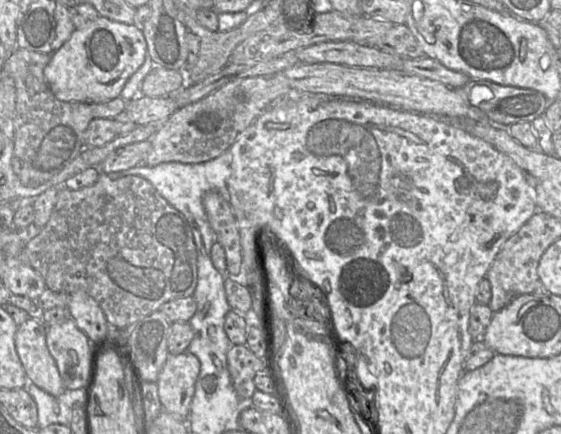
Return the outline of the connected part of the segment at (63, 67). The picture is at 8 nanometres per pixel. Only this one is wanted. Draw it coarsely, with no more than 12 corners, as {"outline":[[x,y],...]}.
{"outline":[[99,16],[51,55],[63,102],[120,97],[144,63],[141,27]]}

